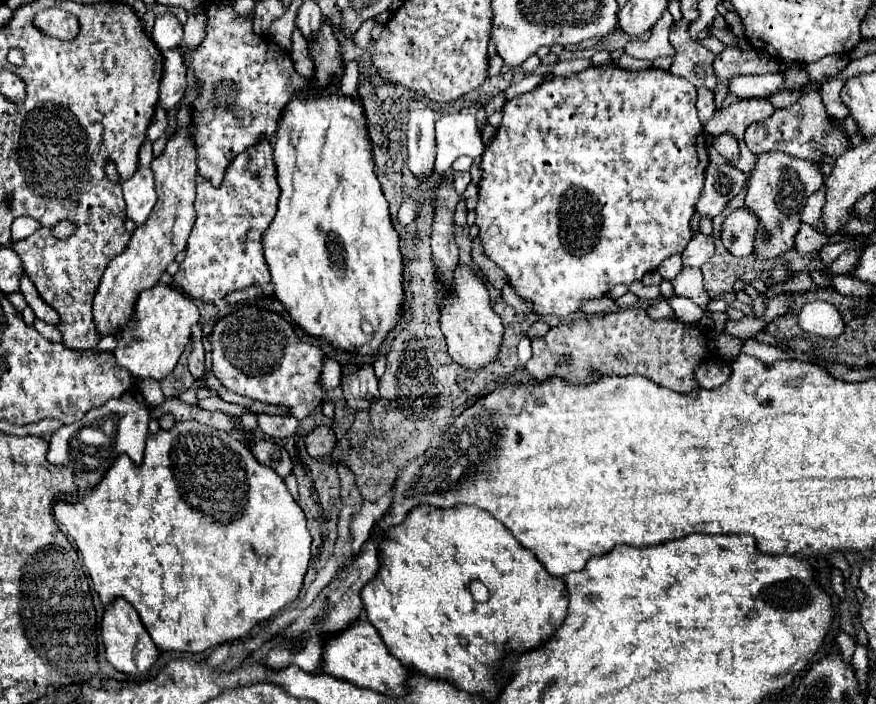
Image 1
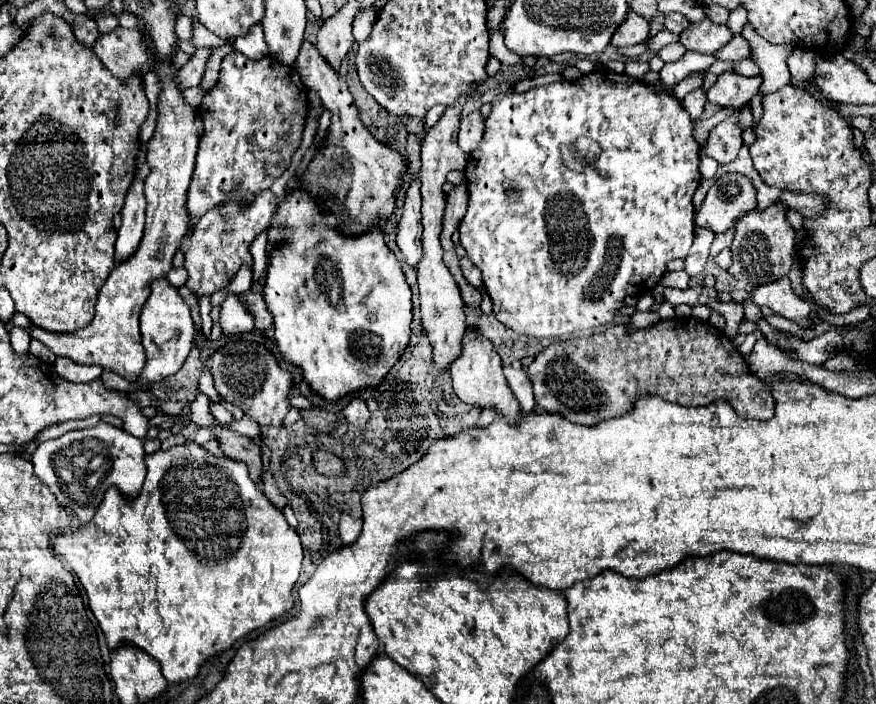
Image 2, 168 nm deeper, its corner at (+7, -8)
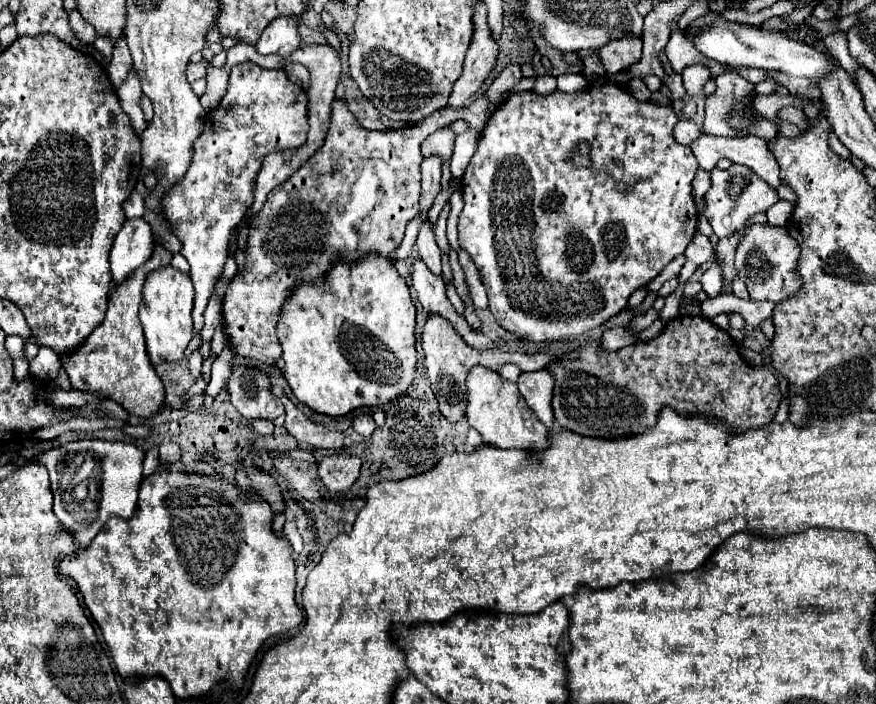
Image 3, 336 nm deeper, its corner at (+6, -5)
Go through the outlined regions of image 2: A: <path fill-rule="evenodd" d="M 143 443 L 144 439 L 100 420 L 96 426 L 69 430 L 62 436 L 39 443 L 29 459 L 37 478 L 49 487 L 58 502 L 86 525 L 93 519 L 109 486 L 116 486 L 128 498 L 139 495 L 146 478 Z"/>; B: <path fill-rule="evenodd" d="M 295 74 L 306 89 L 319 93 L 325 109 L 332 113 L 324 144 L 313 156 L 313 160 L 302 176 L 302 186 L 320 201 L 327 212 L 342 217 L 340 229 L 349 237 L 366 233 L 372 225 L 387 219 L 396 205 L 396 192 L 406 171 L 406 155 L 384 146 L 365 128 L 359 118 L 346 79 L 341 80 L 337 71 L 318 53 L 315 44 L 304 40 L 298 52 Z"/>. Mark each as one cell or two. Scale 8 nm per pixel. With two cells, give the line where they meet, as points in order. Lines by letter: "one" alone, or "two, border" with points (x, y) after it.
A: one
B: one

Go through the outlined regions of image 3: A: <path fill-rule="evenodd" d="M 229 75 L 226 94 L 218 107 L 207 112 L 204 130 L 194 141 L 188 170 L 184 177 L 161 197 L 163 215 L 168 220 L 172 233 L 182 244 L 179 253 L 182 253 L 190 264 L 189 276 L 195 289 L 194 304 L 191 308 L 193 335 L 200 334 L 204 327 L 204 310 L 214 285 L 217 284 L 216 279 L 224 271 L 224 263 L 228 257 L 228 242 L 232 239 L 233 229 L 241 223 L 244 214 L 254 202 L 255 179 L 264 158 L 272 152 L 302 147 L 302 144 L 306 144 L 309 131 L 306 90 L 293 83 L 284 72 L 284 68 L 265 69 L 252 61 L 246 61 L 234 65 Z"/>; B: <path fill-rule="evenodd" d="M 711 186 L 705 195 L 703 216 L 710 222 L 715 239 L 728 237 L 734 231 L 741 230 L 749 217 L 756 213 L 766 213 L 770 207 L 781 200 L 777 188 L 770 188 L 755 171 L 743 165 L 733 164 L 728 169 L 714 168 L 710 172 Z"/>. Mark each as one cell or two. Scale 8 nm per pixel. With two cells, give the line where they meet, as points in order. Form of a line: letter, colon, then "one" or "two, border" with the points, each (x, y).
A: one
B: one

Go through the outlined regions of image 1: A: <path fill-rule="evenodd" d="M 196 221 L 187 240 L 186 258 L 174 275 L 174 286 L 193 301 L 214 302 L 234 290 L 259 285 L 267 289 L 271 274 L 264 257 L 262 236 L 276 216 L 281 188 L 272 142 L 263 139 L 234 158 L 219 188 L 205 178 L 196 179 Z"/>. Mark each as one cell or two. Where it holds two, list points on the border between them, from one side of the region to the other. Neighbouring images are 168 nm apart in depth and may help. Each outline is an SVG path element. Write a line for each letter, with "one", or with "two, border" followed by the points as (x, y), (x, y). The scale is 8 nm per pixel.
A: one

